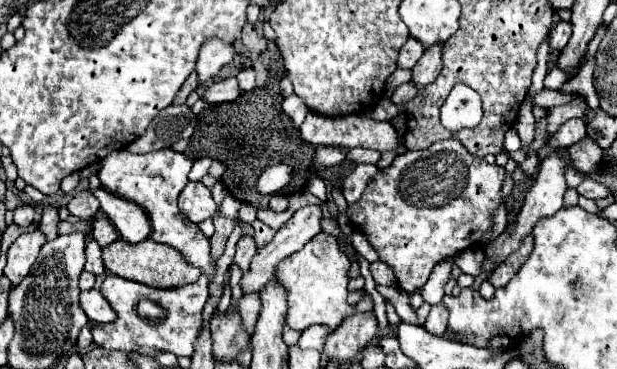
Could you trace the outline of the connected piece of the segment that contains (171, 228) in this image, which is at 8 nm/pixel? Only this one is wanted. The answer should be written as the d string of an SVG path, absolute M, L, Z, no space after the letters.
M169 148L147 152L147 154L131 154L129 150L115 150L109 156L103 158L103 168L97 174L103 188L113 192L115 196L127 198L135 204L139 204L147 214L151 222L151 240L159 244L167 244L181 252L185 262L191 266L199 266L203 274L213 282L215 276L215 260L211 258L211 246L209 240L203 236L203 232L197 228L197 224L185 220L185 216L177 208L179 192L185 188L187 174L191 170L191 160L185 158L179 152L173 152Z

